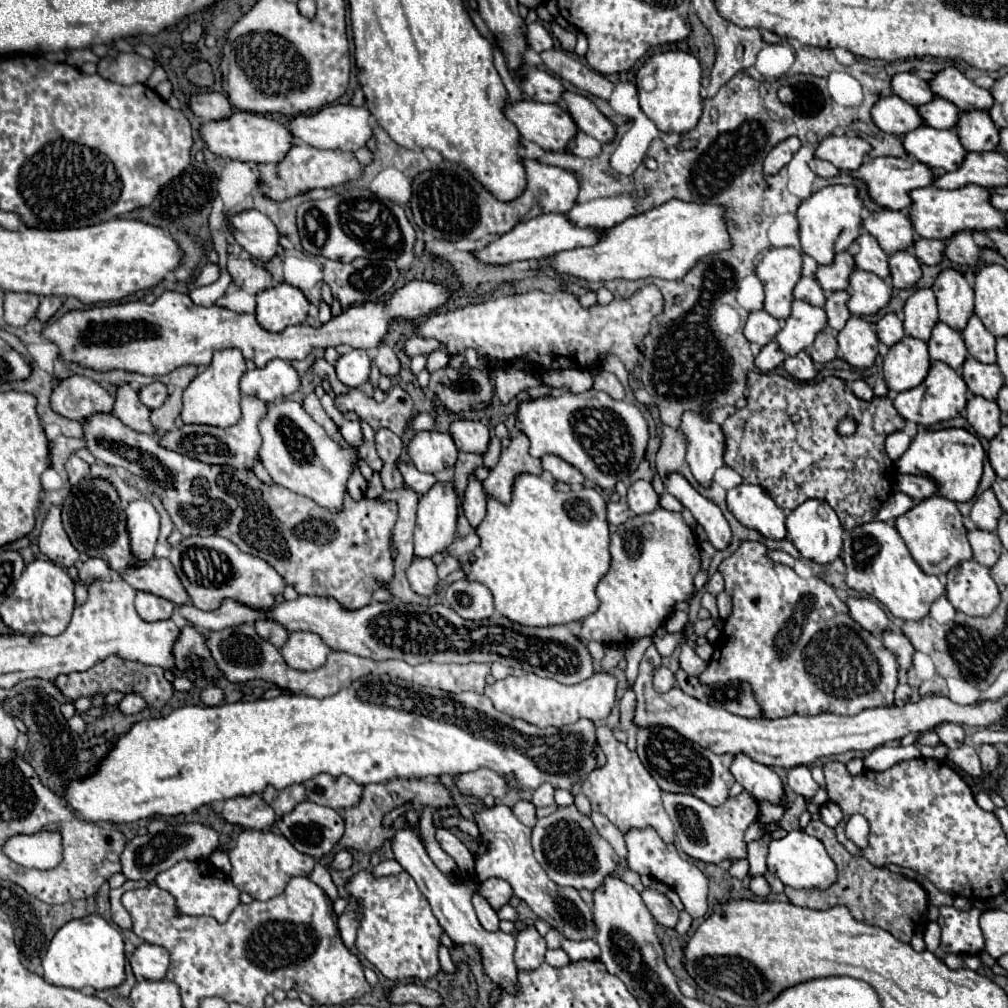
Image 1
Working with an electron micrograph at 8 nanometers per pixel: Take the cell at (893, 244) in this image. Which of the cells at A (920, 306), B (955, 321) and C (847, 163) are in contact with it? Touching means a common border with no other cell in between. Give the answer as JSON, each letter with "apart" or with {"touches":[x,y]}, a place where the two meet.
{"A":"apart","B":"apart","C":"apart"}

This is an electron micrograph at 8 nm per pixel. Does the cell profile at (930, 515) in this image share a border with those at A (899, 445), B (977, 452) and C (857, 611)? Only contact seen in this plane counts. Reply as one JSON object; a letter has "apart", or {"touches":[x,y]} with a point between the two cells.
{"A":"apart","B":{"touches":[947,498]},"C":"apart"}

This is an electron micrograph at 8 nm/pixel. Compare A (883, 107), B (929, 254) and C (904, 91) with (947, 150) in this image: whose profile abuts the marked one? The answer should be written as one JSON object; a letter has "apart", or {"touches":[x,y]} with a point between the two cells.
{"A":{"touches":[913,130]},"B":"apart","C":"apart"}

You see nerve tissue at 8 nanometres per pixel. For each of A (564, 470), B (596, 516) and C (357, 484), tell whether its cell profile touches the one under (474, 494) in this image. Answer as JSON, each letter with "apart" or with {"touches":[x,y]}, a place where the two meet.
{"A":"apart","B":{"touches":[485,515]},"C":"apart"}

